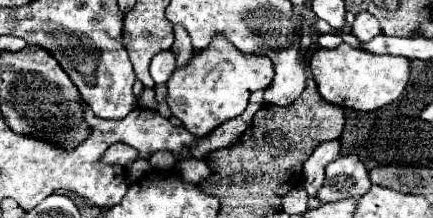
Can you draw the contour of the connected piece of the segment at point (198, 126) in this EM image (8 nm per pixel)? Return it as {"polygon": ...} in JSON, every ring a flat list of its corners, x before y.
{"polygon":[[222,33,214,35,212,45,204,51,192,51,186,67,176,67,166,83,166,103,174,117,198,137,208,135,224,121,238,117,254,91,270,87,274,79,274,63,264,55,246,55,238,51]]}

